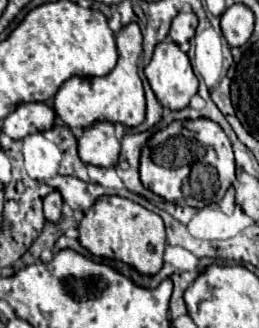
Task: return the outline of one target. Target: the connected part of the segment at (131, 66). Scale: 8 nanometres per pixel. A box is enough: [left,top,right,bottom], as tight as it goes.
[54,23,146,129]

